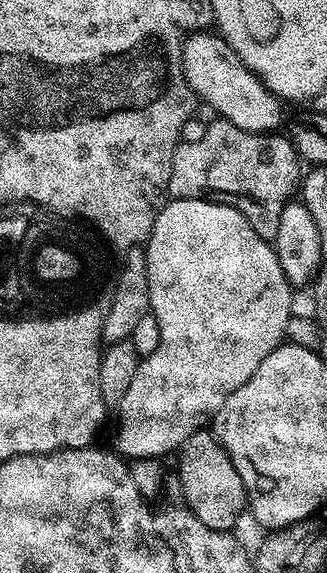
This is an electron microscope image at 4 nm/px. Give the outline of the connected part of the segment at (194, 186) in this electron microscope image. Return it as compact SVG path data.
M212 120L207 122L207 129L201 140L195 143L181 141L172 150L167 196L179 199L203 198L207 195L219 205L237 209L263 241L275 242L286 198L292 195L287 193L292 193L295 189L297 192L298 182L302 177L302 161L296 148L287 136L251 133L242 131L242 127L234 127L234 123L229 121Z

